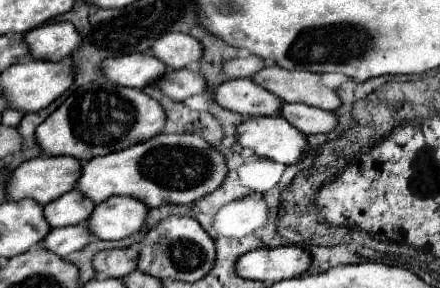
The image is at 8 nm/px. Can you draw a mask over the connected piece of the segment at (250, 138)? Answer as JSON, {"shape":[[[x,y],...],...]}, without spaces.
{"shape":[[[281,115],[251,117],[243,121],[237,127],[237,141],[255,155],[273,159],[283,165],[299,163],[309,151],[307,137]]]}

